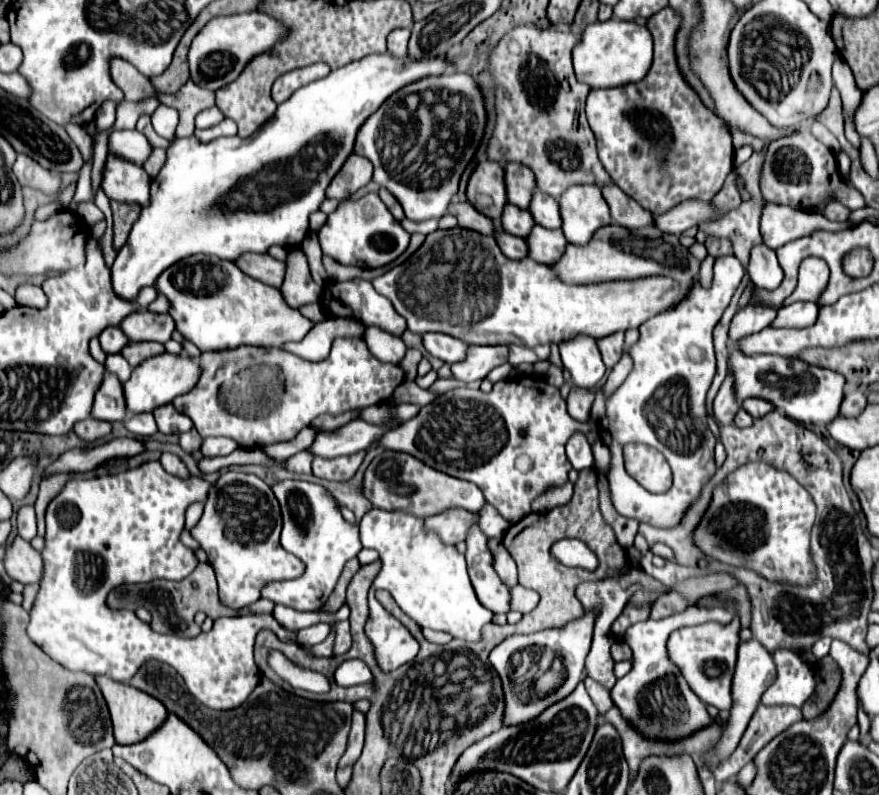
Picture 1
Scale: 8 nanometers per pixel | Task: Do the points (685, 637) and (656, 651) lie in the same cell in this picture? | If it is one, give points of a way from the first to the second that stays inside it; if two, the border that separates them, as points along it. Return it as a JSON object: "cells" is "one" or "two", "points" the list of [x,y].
{"cells":"two","points":[[675,664],[670,662],[669,654],[666,650],[666,642],[670,634],[683,627],[701,625]]}

